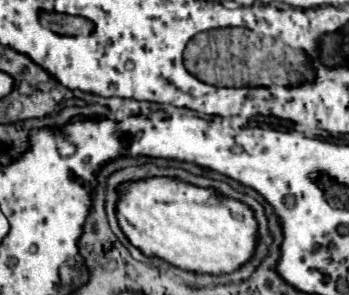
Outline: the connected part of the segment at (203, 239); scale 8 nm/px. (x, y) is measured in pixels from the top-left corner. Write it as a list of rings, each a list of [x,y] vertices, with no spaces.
[[[150,178],[120,186],[118,222],[128,240],[146,256],[162,258],[178,268],[202,274],[228,274],[252,258],[256,246],[256,220],[252,210],[236,200],[226,200],[214,190],[196,188],[172,178]]]

